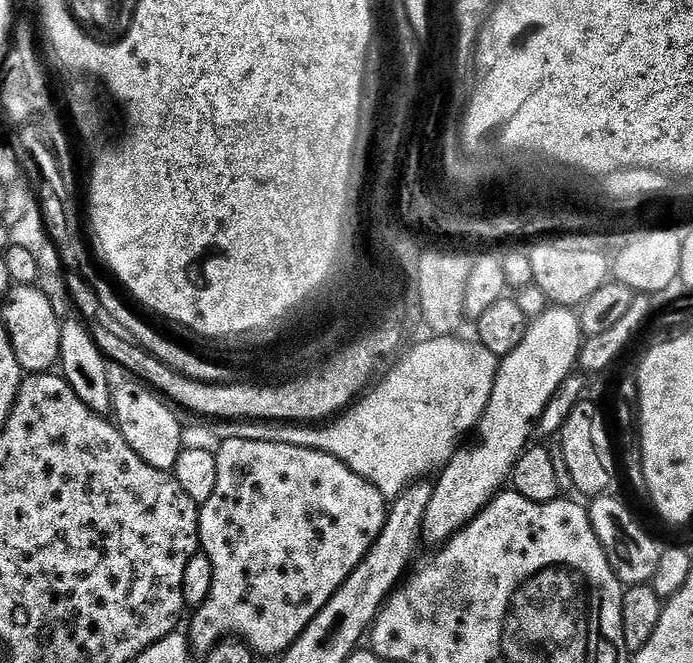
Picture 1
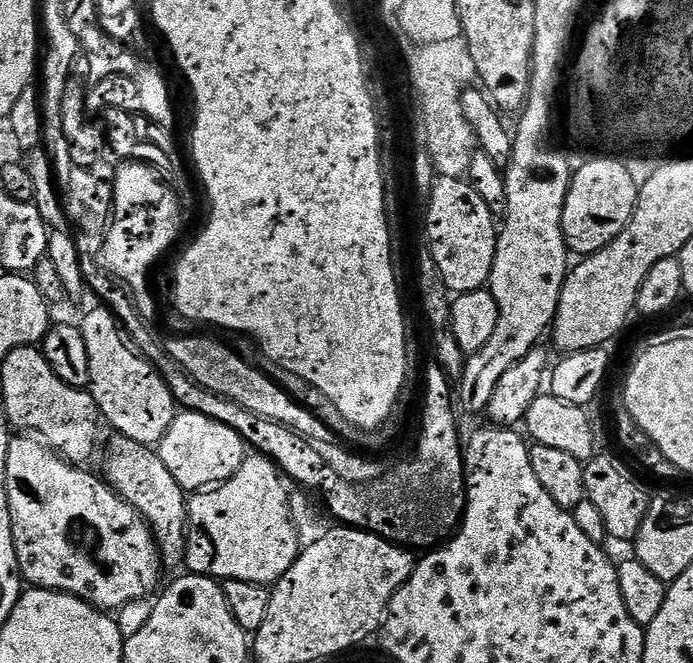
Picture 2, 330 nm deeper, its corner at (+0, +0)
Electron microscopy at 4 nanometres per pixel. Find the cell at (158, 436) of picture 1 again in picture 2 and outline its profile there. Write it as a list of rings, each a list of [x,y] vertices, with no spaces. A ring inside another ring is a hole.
[[[103,306],[95,307],[96,308],[90,309],[89,312],[85,314],[84,321],[79,321],[78,327],[82,334],[82,338],[85,339],[86,353],[89,359],[89,385],[91,394],[96,400],[96,407],[100,409],[101,417],[103,417],[106,421],[107,427],[109,424],[114,431],[121,432],[121,434],[124,435],[121,437],[123,437],[125,441],[134,444],[143,444],[145,446],[159,445],[160,439],[162,439],[162,437],[166,434],[166,430],[170,430],[170,426],[174,422],[174,418],[176,417],[176,413],[178,411],[178,405],[172,396],[172,391],[166,386],[166,382],[162,377],[160,377],[160,373],[157,372],[156,369],[153,368],[152,365],[149,364],[148,361],[145,360],[144,357],[136,351],[135,347],[133,347],[133,345],[126,339],[125,333],[120,327],[120,322],[112,315],[112,311]]]

